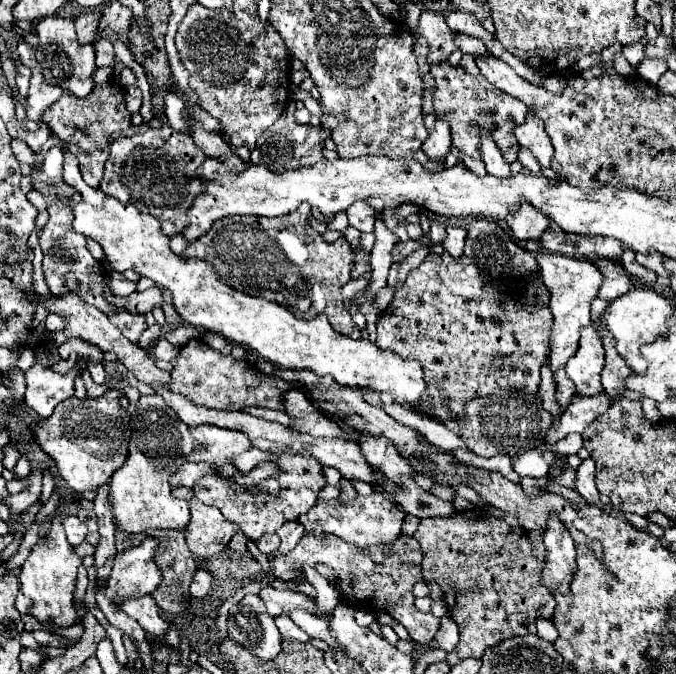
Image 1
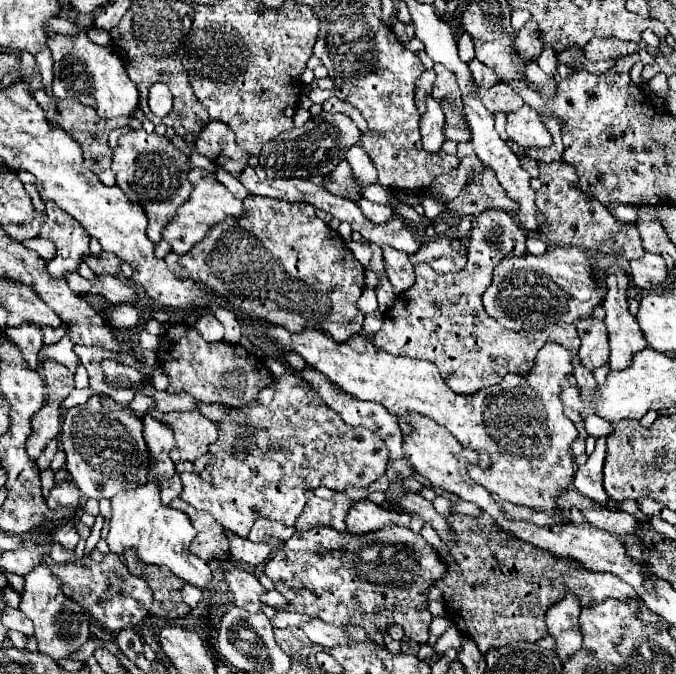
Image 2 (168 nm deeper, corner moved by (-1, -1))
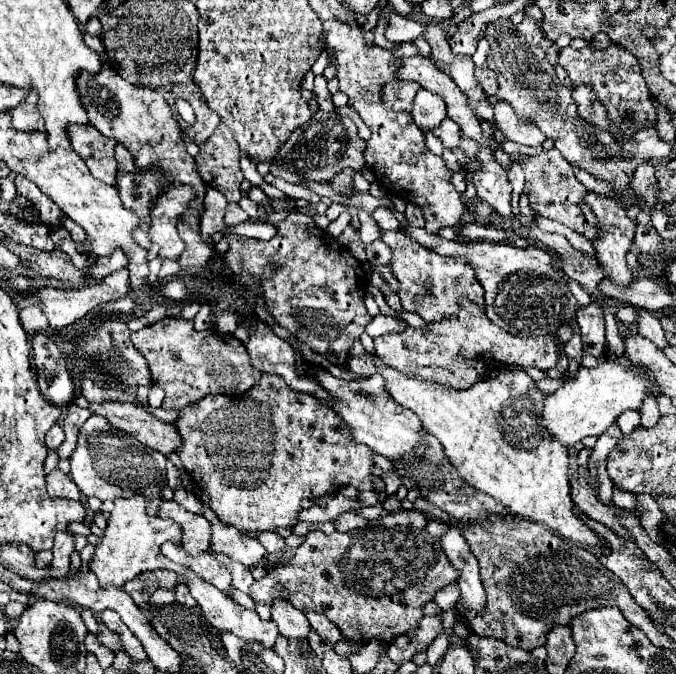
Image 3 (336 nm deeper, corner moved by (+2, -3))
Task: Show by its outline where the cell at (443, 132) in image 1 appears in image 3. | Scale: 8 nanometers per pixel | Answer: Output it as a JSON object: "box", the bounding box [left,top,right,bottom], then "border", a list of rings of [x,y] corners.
{"box":[410,89,446,131],"border":[[[420,89],[414,97],[410,113],[422,131],[432,131],[446,117],[446,103],[440,95],[428,89]]]}

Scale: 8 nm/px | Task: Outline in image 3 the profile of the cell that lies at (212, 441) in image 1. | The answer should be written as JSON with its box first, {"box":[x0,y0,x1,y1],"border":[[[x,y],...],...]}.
{"box":[72,397,180,455],"border":[[[84,397],[72,401],[78,407],[90,409],[96,415],[102,415],[112,427],[126,431],[136,437],[142,445],[168,455],[180,449],[180,435],[172,423],[164,423],[156,419],[150,411],[140,405],[122,403],[122,401],[104,401],[104,403],[88,403]]]}

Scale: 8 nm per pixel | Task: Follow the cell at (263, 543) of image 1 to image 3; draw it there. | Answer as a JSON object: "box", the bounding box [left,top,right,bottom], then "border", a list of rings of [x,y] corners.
{"box":[256,531,286,553],"border":[[[262,531],[262,533],[256,535],[256,539],[260,541],[260,545],[262,545],[268,553],[274,553],[274,551],[280,551],[280,549],[286,547],[284,539],[282,539],[278,533],[274,533],[274,531]]]}

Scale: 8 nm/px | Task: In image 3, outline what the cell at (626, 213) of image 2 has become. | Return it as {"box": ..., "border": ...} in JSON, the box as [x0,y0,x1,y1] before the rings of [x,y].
{"box":[584,191,636,285],"border":[[[586,191],[584,201],[592,207],[592,211],[594,211],[594,215],[596,215],[596,221],[598,221],[598,223],[596,223],[596,227],[598,227],[598,237],[594,239],[594,249],[596,249],[596,257],[598,257],[600,265],[604,267],[604,271],[606,271],[606,275],[608,275],[608,279],[610,279],[612,283],[616,283],[616,285],[628,285],[628,283],[632,281],[632,273],[630,273],[630,269],[626,267],[626,259],[624,259],[624,257],[626,257],[626,253],[630,251],[630,245],[632,245],[632,239],[634,239],[636,223],[634,223],[632,219],[628,219],[626,209],[624,209],[620,203],[608,199],[608,197],[604,197],[604,195],[598,195],[598,193],[594,193],[594,191]]]}

